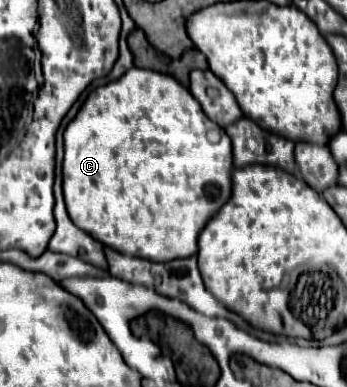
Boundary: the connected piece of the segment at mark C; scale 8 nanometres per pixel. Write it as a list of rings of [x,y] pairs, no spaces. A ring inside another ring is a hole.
[[[132,67],[130,71],[126,71],[126,75],[122,75],[122,79],[92,91],[88,95],[86,103],[82,105],[82,109],[78,111],[78,115],[74,117],[74,121],[68,123],[68,127],[64,131],[62,175],[64,175],[66,209],[68,209],[70,219],[74,219],[74,225],[82,227],[82,231],[86,231],[90,237],[98,239],[102,245],[108,245],[124,255],[142,257],[142,259],[150,259],[150,261],[158,261],[158,263],[168,263],[168,261],[190,257],[190,255],[198,253],[198,237],[202,233],[202,227],[206,227],[206,223],[210,219],[214,219],[214,215],[218,215],[220,207],[224,207],[224,203],[228,203],[228,199],[232,195],[232,191],[230,191],[232,189],[230,137],[226,135],[226,131],[222,127],[218,127],[214,121],[210,121],[204,115],[200,103],[174,77],[158,73],[158,71],[150,71],[150,69]]]

